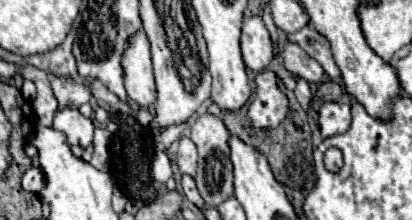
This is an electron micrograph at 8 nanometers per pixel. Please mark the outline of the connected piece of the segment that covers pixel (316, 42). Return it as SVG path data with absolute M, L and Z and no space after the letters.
M305 26L305 28L301 28L299 32L289 34L287 38L289 38L291 42L299 44L311 58L315 58L315 60L323 66L323 70L325 70L335 82L341 80L341 72L339 72L339 68L337 68L337 64L335 64L335 60L333 60L333 54L331 54L331 46L329 46L329 42L327 42L325 36L321 36L319 32L315 32L315 28Z

